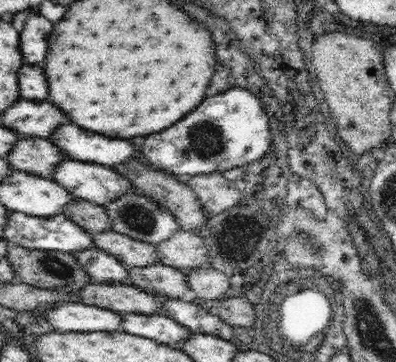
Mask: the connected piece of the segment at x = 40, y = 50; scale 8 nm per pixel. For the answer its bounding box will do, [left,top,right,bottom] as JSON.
[21,16,53,64]

